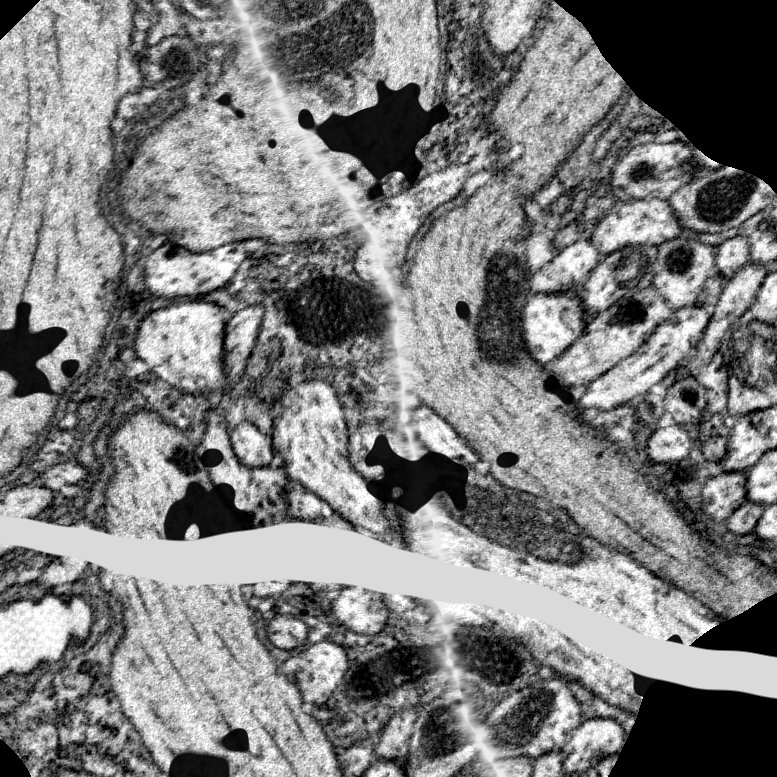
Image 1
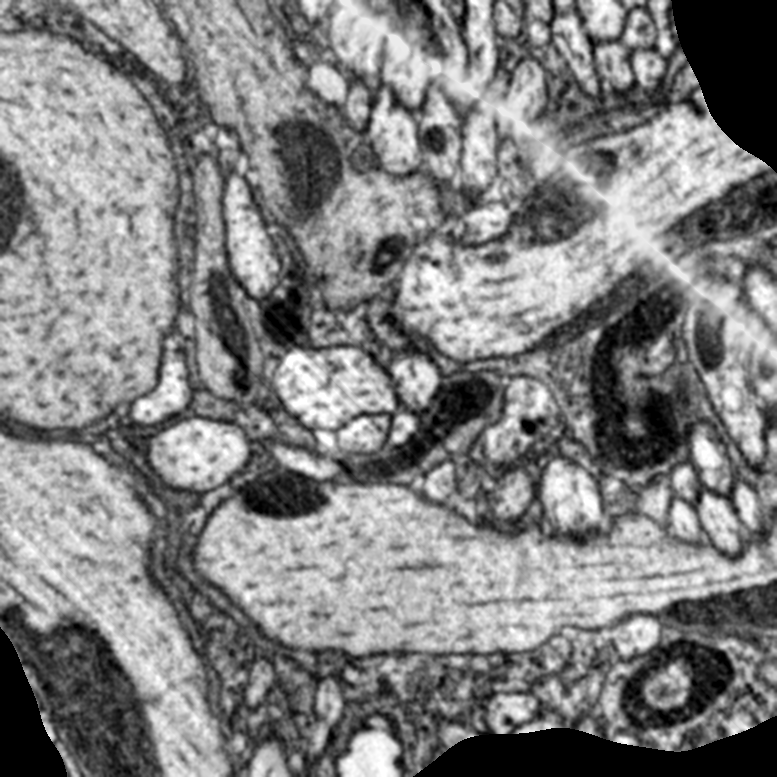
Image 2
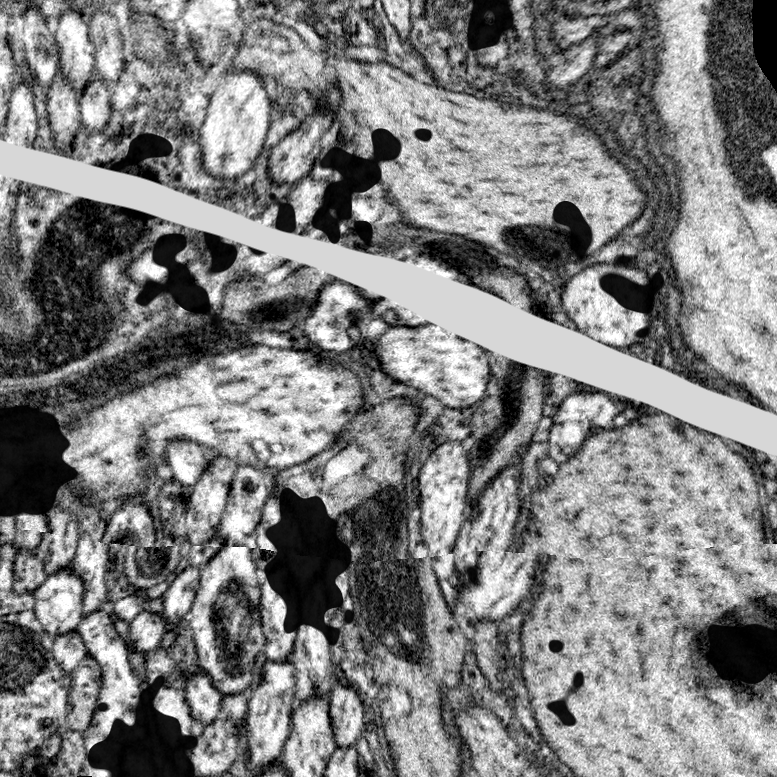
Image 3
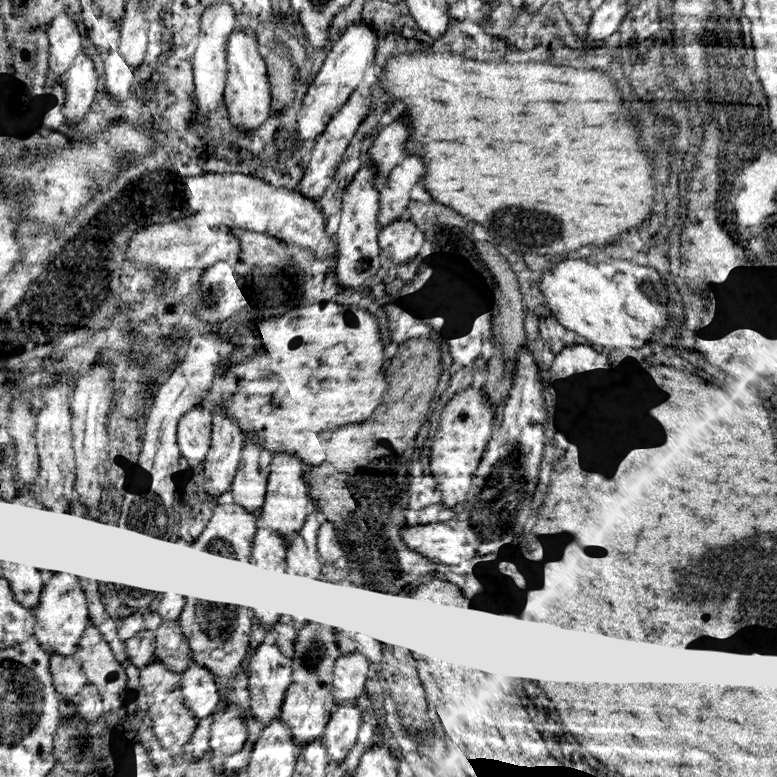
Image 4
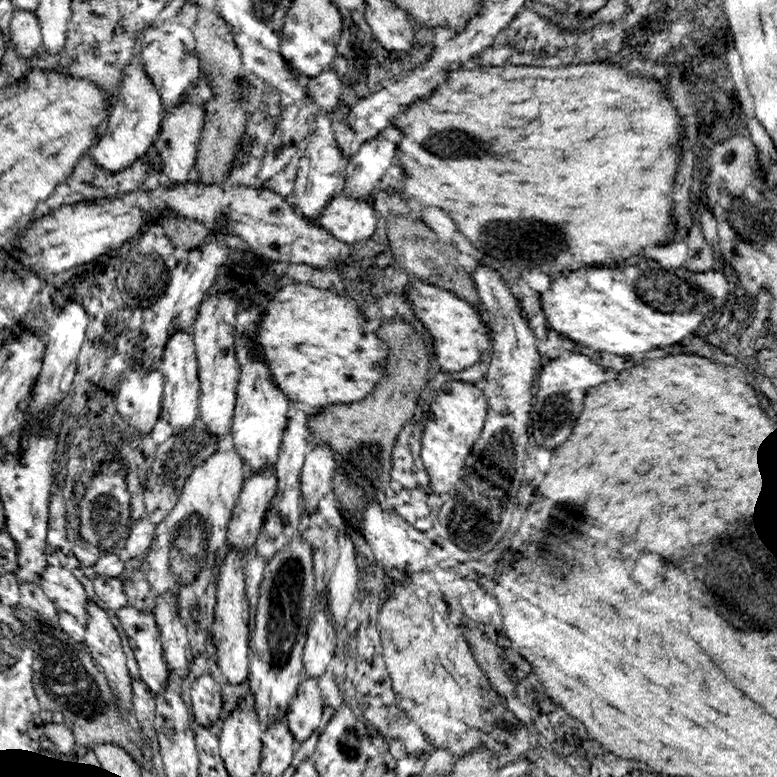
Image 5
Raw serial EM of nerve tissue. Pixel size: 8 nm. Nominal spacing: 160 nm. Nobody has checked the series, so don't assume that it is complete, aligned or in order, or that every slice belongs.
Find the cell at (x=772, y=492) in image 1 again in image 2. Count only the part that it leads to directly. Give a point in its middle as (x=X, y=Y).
(x=602, y=17)

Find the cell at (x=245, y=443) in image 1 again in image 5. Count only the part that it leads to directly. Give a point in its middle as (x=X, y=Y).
(x=349, y=220)

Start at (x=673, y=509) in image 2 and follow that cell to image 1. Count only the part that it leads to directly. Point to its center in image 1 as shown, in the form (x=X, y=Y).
(x=353, y=761)

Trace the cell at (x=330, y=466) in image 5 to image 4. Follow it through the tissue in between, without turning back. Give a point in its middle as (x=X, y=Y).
(x=329, y=546)

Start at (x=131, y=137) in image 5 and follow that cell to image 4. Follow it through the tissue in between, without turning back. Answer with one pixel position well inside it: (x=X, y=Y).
(x=210, y=60)

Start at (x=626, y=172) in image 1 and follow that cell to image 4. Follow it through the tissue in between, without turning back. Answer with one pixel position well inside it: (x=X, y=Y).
(x=349, y=675)

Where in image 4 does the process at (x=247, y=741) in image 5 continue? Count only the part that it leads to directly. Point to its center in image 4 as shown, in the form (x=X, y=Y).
(x=274, y=759)

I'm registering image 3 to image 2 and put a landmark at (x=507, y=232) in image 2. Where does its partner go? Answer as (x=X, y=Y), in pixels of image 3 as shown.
(x=195, y=459)

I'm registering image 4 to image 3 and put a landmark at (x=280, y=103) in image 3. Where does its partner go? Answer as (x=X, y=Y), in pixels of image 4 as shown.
(x=281, y=94)

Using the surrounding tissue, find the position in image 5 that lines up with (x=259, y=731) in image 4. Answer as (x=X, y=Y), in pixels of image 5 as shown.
(x=227, y=729)

